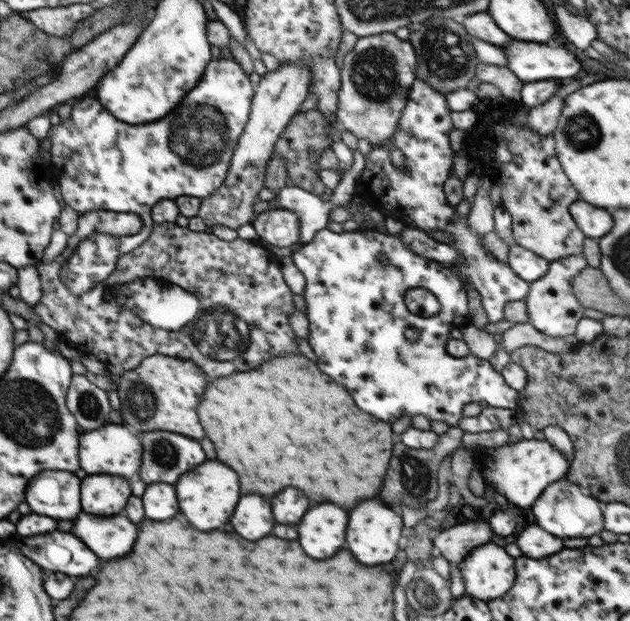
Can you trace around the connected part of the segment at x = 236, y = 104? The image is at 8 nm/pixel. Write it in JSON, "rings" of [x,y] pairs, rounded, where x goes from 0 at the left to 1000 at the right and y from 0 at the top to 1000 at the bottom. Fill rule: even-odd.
{"rings":[[[356,93],[351,95],[335,95],[333,101],[329,101],[329,106],[324,110],[322,119],[319,121],[317,130],[311,135],[308,143],[303,143],[300,151],[286,161],[284,167],[275,177],[275,184],[268,184],[243,196],[243,200],[224,200],[224,203],[205,203],[198,196],[189,196],[171,177],[163,174],[163,169],[152,159],[146,156],[135,156],[125,164],[119,166],[114,171],[113,187],[98,193],[94,203],[86,203],[81,208],[81,262],[89,275],[92,275],[89,293],[94,301],[97,301],[97,312],[100,314],[100,325],[105,332],[113,332],[122,345],[135,345],[137,341],[151,341],[160,338],[173,338],[176,341],[194,341],[194,343],[211,343],[216,345],[224,354],[222,372],[217,377],[210,377],[208,380],[179,380],[168,372],[152,374],[146,380],[140,380],[135,386],[130,386],[125,391],[125,396],[121,399],[121,404],[110,412],[110,417],[100,424],[95,430],[97,448],[106,456],[110,467],[121,475],[133,472],[137,467],[141,467],[146,461],[151,461],[154,456],[167,454],[171,444],[183,435],[183,427],[186,427],[186,419],[194,414],[194,409],[208,406],[214,403],[225,390],[235,385],[235,380],[240,377],[241,364],[244,357],[241,356],[241,335],[252,325],[256,320],[276,322],[284,316],[306,316],[316,319],[317,322],[327,319],[329,316],[341,311],[351,295],[357,290],[360,275],[363,275],[363,266],[367,266],[367,253],[376,240],[376,227],[397,185],[397,171],[402,164],[405,138],[398,134],[395,127],[395,119],[392,119],[386,110],[381,108],[381,103],[371,93]]]}

